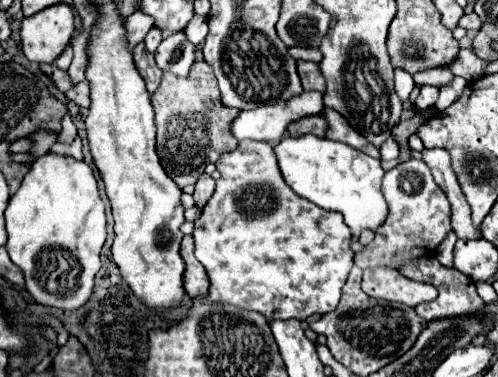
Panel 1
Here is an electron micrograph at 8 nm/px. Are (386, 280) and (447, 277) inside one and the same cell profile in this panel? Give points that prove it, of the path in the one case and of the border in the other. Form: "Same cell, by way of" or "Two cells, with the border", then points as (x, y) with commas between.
Two cells, with the border (401, 271), (408, 278), (432, 285), (438, 291), (438, 297), (433, 302), (423, 303), (415, 308)

